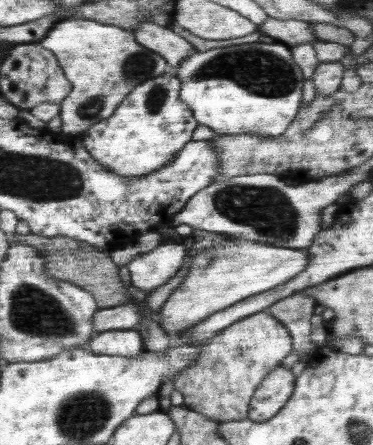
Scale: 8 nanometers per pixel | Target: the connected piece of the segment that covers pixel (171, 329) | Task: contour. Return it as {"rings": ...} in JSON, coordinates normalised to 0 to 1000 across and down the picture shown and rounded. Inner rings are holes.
{"rings":[[[619,533],[517,573],[504,616],[426,699],[432,737],[458,760],[512,739],[582,697],[603,697],[788,625],[823,600],[828,566]]]}

